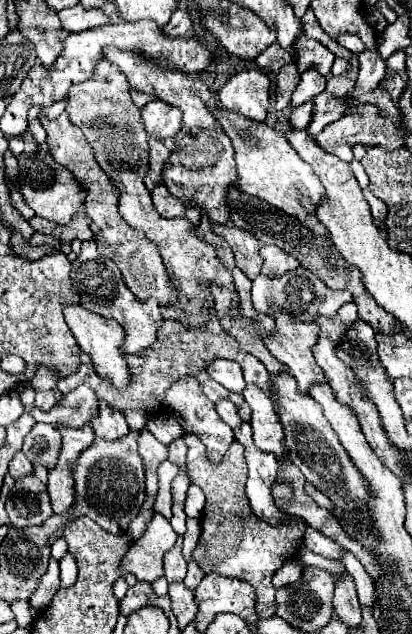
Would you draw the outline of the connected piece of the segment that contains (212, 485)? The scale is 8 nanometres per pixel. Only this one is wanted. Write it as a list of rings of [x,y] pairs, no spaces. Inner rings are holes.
[[[186,433],[184,441],[188,445],[188,475],[194,485],[198,485],[206,495],[206,507],[202,515],[202,535],[192,557],[198,561],[204,573],[218,573],[224,577],[236,577],[246,581],[256,591],[256,613],[258,617],[274,617],[274,587],[272,575],[284,561],[296,555],[296,547],[304,535],[304,523],[292,521],[292,525],[270,527],[260,521],[248,503],[244,493],[244,483],[248,477],[244,447],[234,441],[220,463],[210,463],[202,441],[196,435]]]

